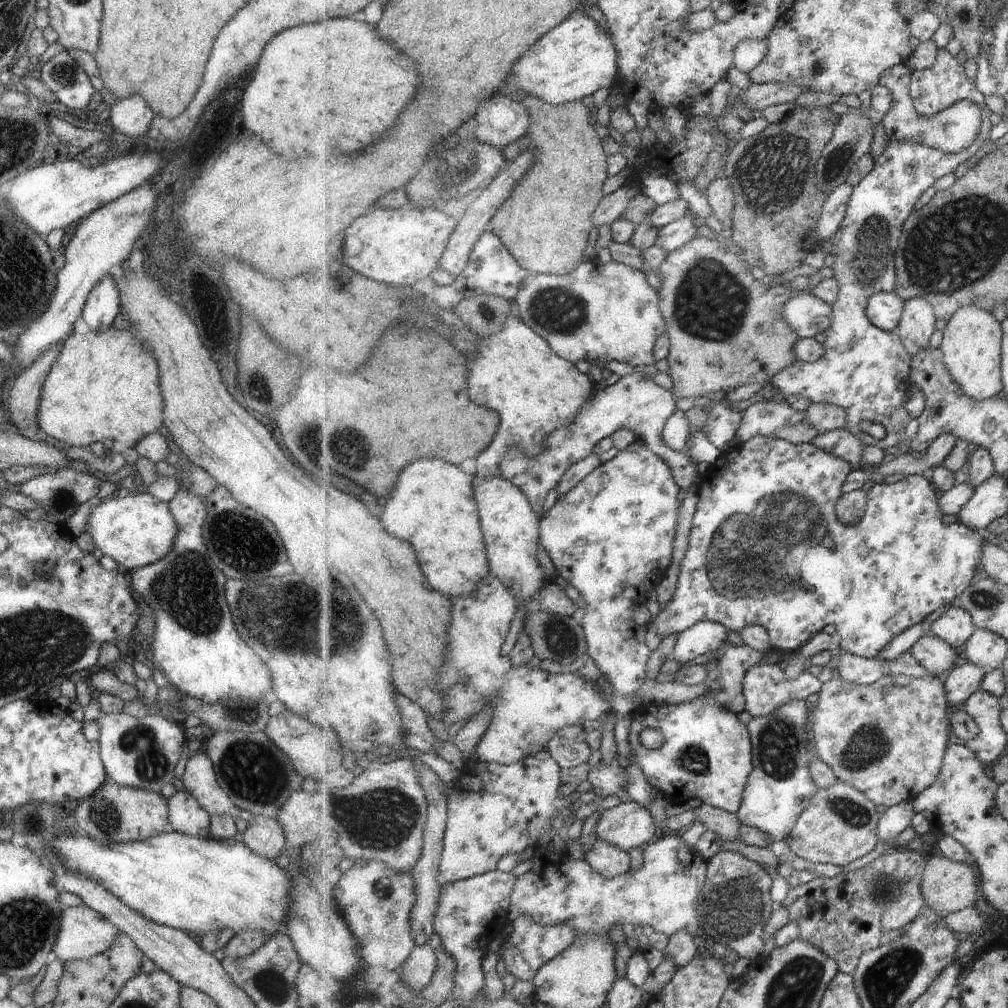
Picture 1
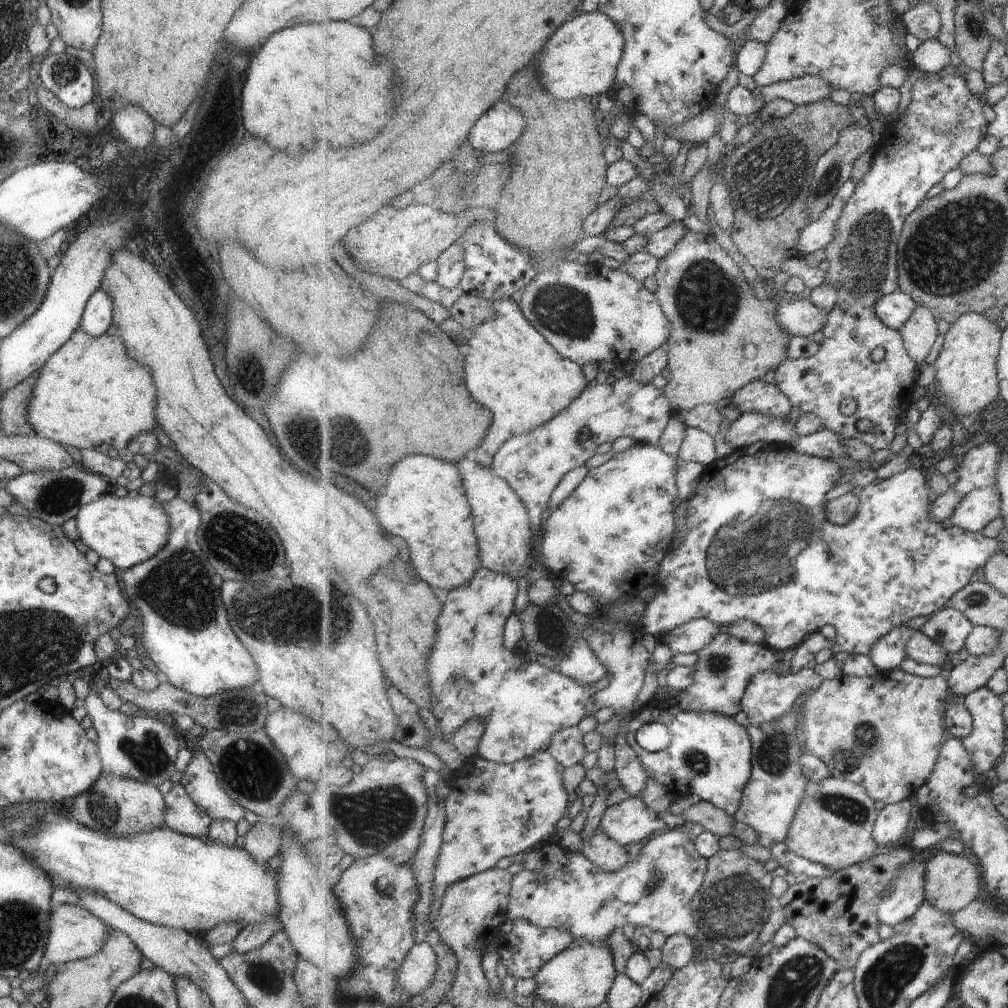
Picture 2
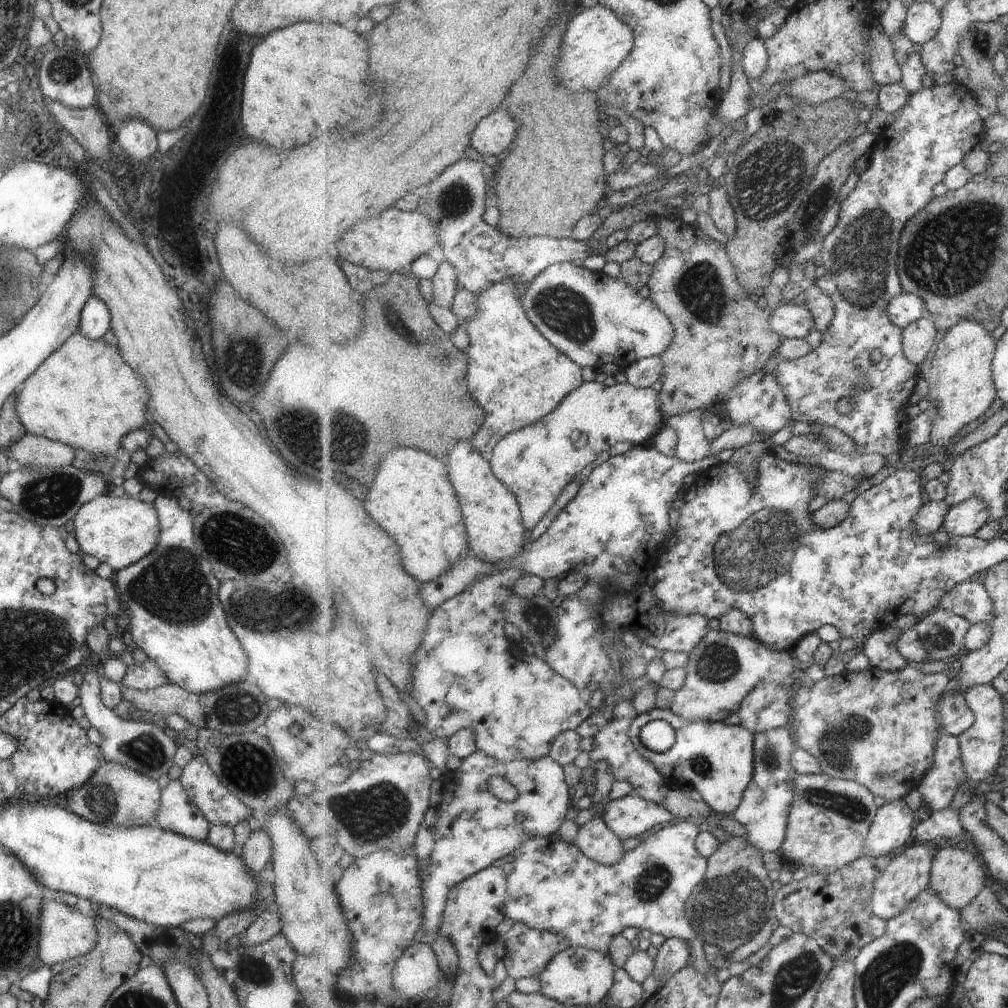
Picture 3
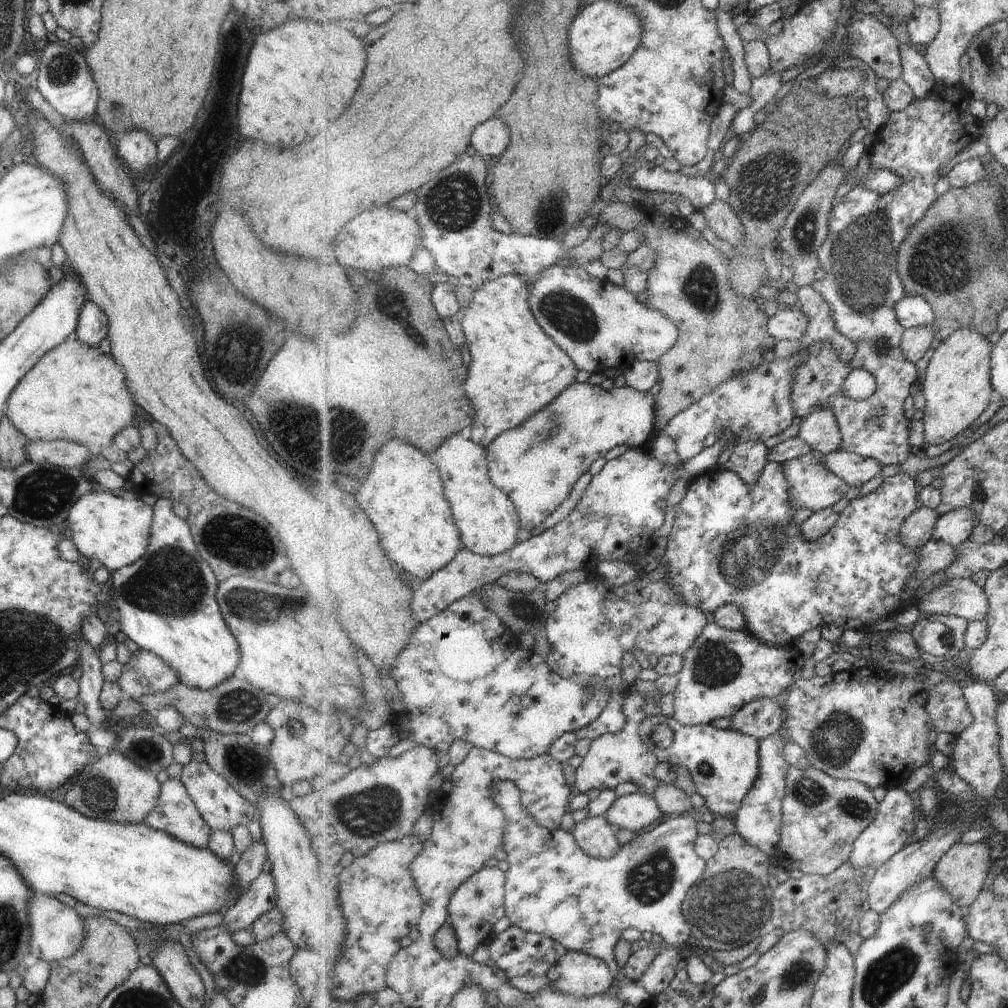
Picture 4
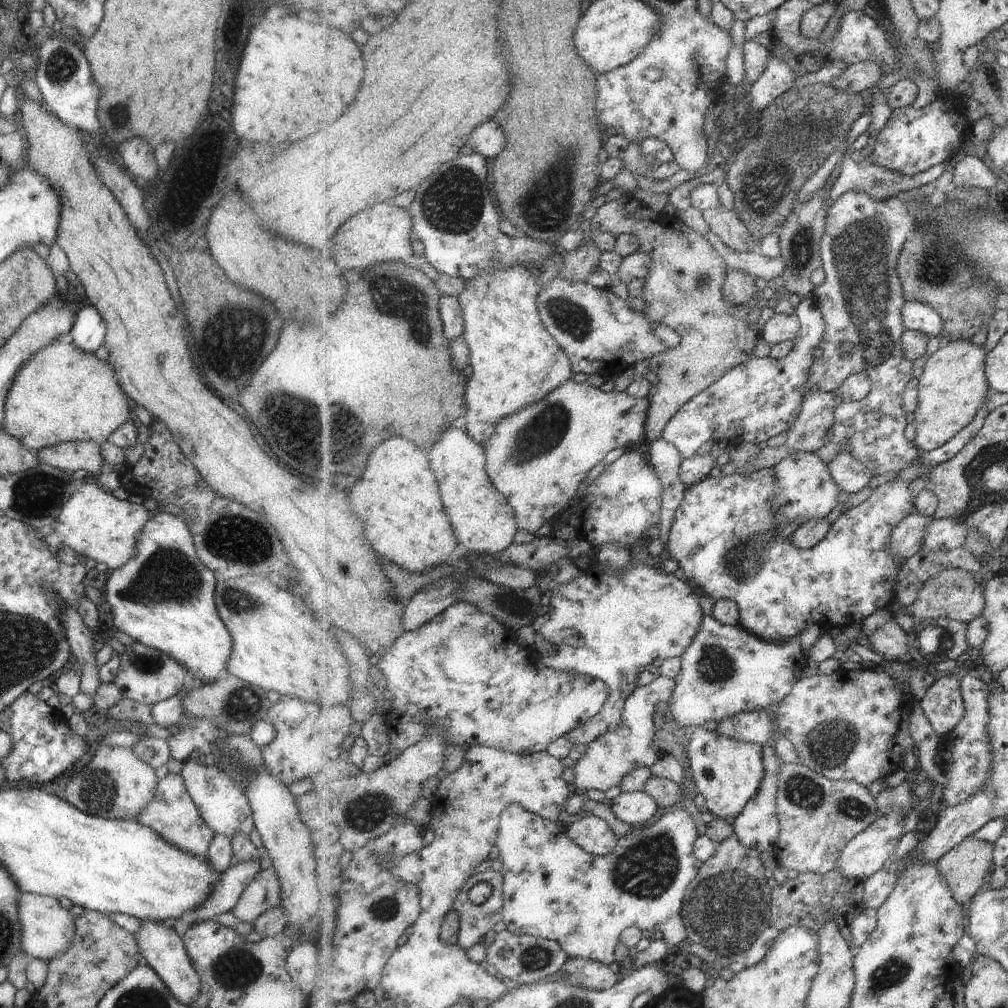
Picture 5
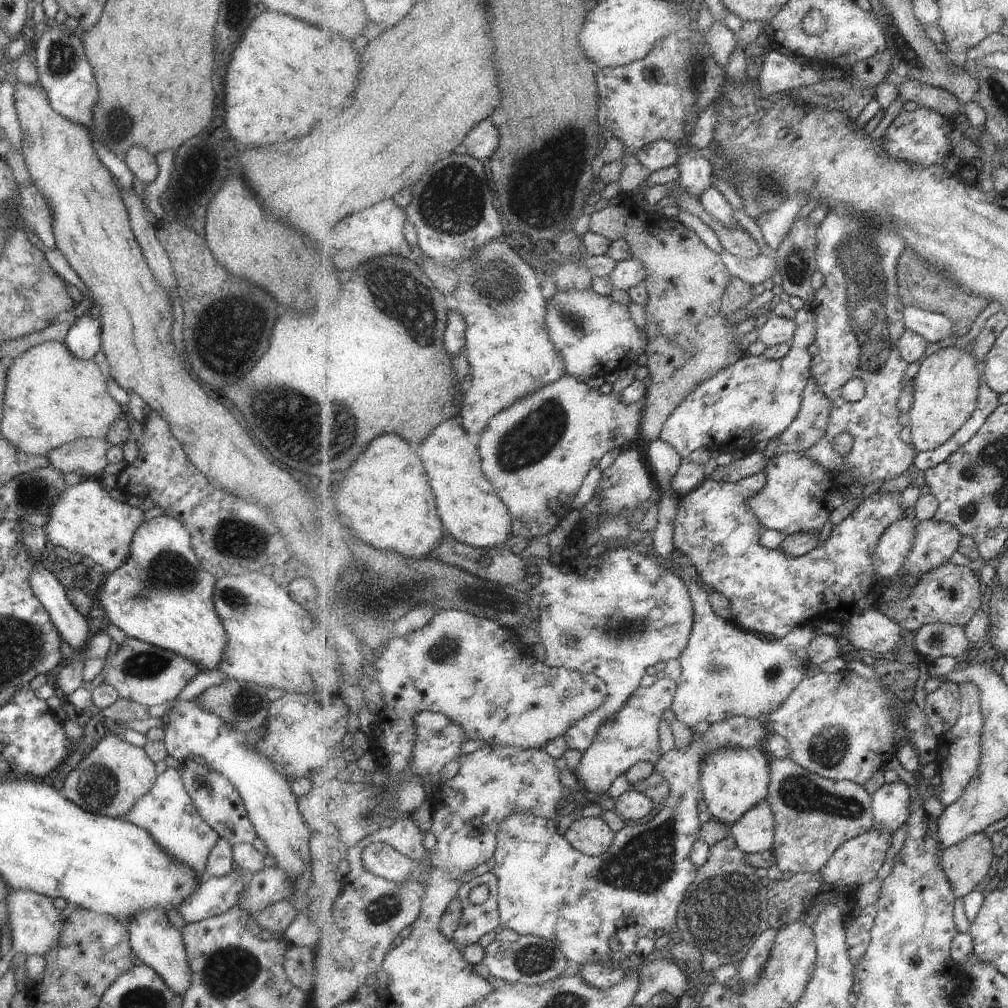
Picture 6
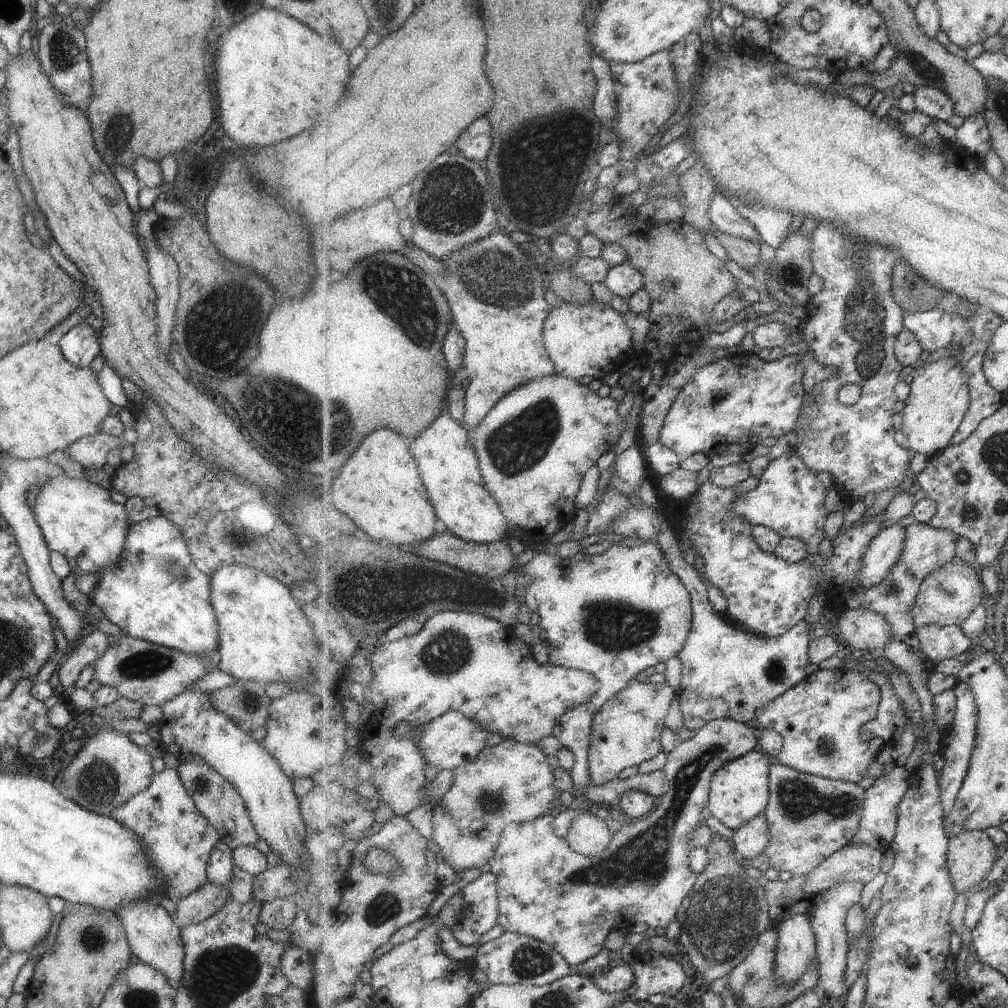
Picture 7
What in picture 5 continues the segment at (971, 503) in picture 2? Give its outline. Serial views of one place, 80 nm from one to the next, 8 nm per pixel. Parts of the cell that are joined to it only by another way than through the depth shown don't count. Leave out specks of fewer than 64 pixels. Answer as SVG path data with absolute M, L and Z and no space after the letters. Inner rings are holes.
M933 518L924 536L924 545L921 551L947 551L959 548L959 546L963 547L968 532L965 523L960 523L958 520Z

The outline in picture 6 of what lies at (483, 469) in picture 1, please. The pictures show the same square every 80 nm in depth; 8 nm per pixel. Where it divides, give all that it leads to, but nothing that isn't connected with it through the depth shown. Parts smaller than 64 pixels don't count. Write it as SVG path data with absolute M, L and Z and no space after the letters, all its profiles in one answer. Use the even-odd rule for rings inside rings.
M498 239L485 245L477 257L468 259L459 271L459 288L449 297L455 296L457 312L466 322L465 356L470 365L472 387L464 393L459 420L467 432L483 434L491 420L505 409L524 398L538 392L551 383L561 381L567 376L566 362L558 353L550 339L546 326L547 299L539 288L535 270L523 261L521 252L513 242L501 242Z

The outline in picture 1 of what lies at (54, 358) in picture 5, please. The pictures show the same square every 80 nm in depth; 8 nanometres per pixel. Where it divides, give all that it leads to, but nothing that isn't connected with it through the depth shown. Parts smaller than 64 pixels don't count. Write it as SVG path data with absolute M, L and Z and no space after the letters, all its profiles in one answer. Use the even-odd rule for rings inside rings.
M110 326L104 331L73 332L64 340L41 384L35 422L47 438L61 442L62 446L89 446L97 440L115 438L129 448L146 434L163 432L161 408L163 400L157 384L157 366L151 352L145 350L129 330Z

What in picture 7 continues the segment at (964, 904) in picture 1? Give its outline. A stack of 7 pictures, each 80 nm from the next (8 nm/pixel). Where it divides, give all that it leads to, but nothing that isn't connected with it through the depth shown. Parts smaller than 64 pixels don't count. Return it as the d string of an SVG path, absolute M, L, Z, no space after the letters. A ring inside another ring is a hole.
M967 831L950 840L947 868L959 894L979 887L993 870L997 845L984 831Z

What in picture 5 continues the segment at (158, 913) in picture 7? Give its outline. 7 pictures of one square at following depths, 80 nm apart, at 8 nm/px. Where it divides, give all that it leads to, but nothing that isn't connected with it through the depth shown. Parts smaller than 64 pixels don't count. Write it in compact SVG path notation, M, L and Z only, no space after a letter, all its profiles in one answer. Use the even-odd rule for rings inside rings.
M140 921L140 930L134 934L141 956L147 961L155 974L167 985L170 993L186 1007L190 1006L192 1000L196 997L200 989L200 980L192 962L185 950L182 938L174 930L162 926L161 921Z

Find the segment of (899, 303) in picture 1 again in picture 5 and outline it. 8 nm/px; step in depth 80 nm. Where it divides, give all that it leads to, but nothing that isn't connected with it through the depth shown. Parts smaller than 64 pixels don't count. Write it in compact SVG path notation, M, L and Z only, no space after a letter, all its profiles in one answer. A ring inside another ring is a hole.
M906 301L902 315L907 329L927 333L931 338L939 336L943 330L943 317L921 301Z

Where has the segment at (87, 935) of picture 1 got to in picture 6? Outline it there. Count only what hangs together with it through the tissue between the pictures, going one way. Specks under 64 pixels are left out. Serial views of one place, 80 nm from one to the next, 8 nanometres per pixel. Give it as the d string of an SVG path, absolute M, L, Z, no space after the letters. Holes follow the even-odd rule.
M23 889L10 890L6 896L7 918L11 927L11 954L22 952L26 955L52 954L62 933L63 918L59 919L60 910L53 905L52 898Z

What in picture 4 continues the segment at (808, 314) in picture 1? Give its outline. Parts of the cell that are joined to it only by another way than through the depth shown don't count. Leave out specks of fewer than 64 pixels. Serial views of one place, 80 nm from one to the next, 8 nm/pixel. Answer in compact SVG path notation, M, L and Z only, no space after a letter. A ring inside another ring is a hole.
M780 307L769 318L767 330L774 339L779 341L802 340L808 329L808 318L801 309L793 307Z

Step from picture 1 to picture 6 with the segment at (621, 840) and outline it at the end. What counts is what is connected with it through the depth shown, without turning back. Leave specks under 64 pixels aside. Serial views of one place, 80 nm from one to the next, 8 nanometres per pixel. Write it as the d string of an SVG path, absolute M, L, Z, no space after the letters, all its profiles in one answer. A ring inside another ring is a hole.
M629 788L614 799L614 812L626 823L644 822L657 810L656 802L636 788Z

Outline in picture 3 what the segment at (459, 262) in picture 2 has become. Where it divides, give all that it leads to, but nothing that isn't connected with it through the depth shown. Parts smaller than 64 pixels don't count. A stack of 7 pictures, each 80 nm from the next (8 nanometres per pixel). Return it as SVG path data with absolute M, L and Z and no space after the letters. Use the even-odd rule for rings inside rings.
M439 255L440 268L432 278L436 299L433 304L452 310L453 299L460 287L457 267Z

